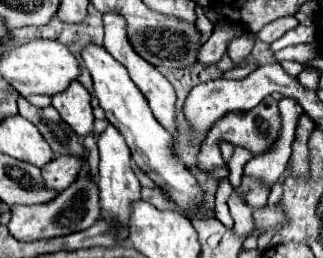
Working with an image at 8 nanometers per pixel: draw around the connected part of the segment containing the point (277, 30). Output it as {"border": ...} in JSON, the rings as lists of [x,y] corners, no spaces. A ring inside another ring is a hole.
{"border":[[[285,16],[269,22],[267,26],[263,26],[263,30],[257,34],[259,40],[271,44],[275,42],[277,38],[281,38],[285,32],[295,28],[299,24],[298,20],[294,16]]]}

